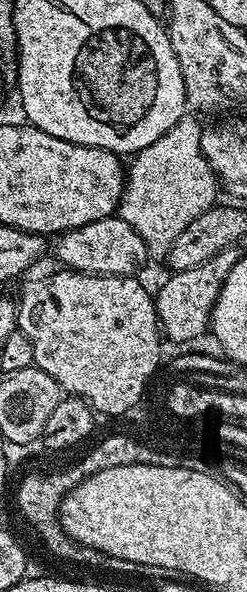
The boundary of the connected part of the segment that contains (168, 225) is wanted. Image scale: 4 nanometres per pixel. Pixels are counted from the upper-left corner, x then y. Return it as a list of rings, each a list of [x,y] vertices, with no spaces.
[[[184,117],[160,141],[152,141],[148,149],[139,151],[133,156],[128,167],[126,187],[122,191],[120,218],[128,221],[140,237],[148,241],[151,248],[160,245],[172,245],[176,237],[200,213],[215,206],[220,184],[210,163],[201,151],[201,135],[203,128],[197,121]]]

